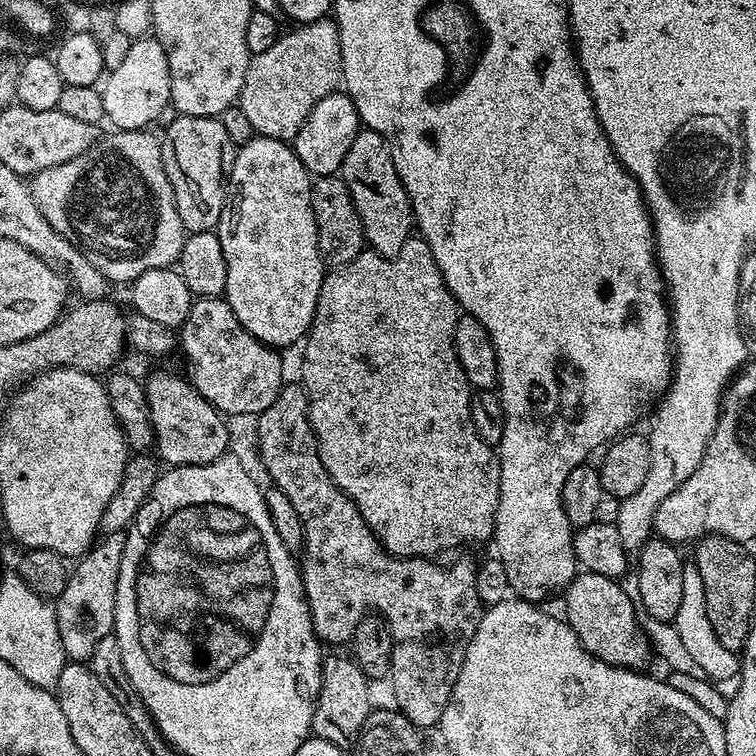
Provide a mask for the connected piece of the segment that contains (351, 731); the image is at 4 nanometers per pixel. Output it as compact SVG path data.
M345 656L323 657L320 665L320 696L316 699L311 735L348 750L359 740L360 731L364 728L368 713L373 711L374 703L368 693L368 677L362 674L355 659Z

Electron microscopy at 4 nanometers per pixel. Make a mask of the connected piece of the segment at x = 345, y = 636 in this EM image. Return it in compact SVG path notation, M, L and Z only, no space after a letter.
M285 383L278 394L278 398L274 398L274 402L270 402L270 406L266 406L266 410L262 410L260 415L255 417L254 424L256 424L256 444L260 447L260 460L264 463L264 468L268 471L269 478L272 479L269 481L271 481L275 488L282 490L282 494L286 494L286 498L290 498L290 503L294 505L294 511L297 512L298 518L302 522L302 534L304 535L302 557L304 556L304 564L302 560L302 563L299 565L300 580L304 583L304 596L308 600L308 609L312 611L312 625L316 631L316 636L325 645L347 645L349 641L351 641L354 630L365 616L371 612L379 614L384 623L388 625L388 629L392 635L392 670L390 673L390 681L392 680L392 696L396 699L395 707L415 728L421 730L427 730L427 728L435 729L440 723L448 701L452 699L454 682L458 682L458 670L462 670L462 662L466 658L466 650L478 630L482 603L480 604L480 588L476 585L475 566L468 560L460 560L457 564L450 565L449 568L443 568L442 565L436 564L440 562L433 562L428 558L421 558L419 556L409 556L407 558L391 556L391 554L382 547L378 542L378 538L370 530L370 526L366 526L362 514L358 514L358 506L354 506L352 499L332 481L330 474L326 474L326 466L322 466L322 458L318 454L316 435L310 426L310 418L308 417L308 394L299 383Z

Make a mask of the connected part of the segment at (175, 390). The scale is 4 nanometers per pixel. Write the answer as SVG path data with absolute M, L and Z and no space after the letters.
M156 372L146 380L144 393L148 399L148 413L156 435L154 448L155 451L160 451L159 459L165 465L209 464L229 451L229 421L214 405L208 404L206 398L202 398L202 394L198 394L196 387L188 383L183 375Z

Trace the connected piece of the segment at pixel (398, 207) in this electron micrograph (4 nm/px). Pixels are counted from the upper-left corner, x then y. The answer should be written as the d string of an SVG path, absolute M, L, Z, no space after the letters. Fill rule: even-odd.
M362 130L354 138L350 150L342 162L339 175L354 198L358 218L362 218L362 230L367 247L379 256L393 256L402 250L414 232L412 203L394 170L394 158L388 143L376 132Z

